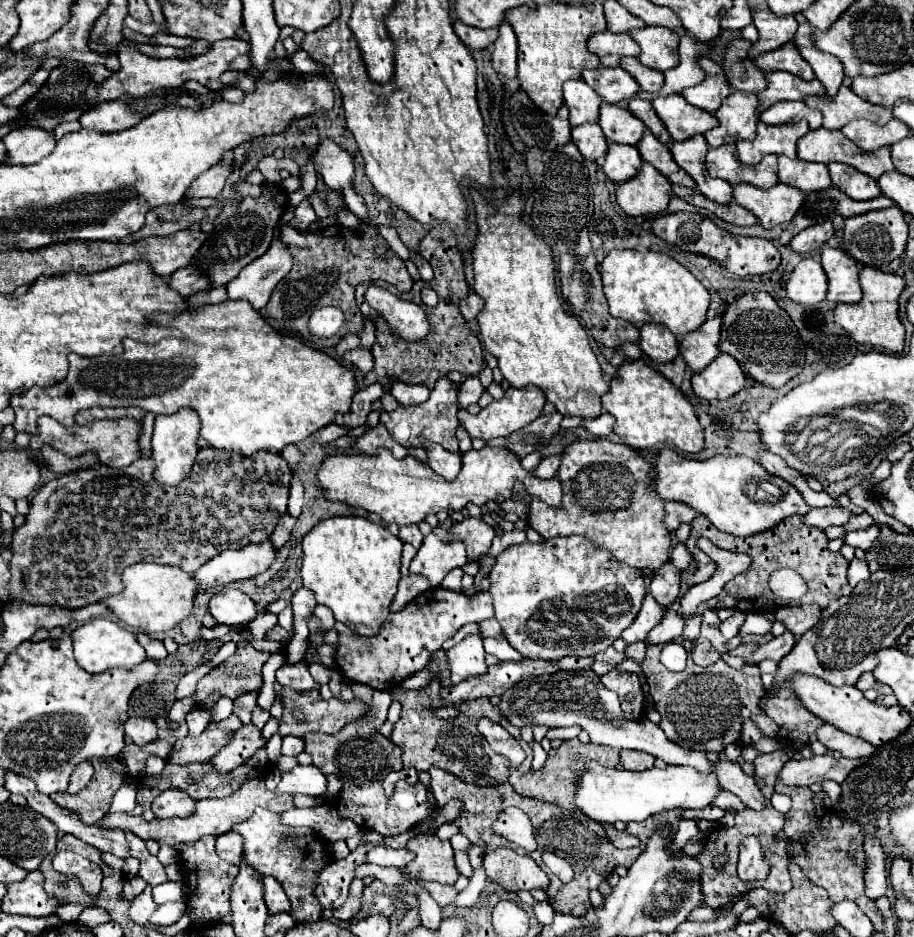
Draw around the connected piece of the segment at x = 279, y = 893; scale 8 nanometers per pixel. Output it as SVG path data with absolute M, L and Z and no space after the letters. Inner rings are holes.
M265 876L263 884L265 884L265 904L267 904L269 912L271 914L289 912L291 904L289 904L289 898L287 898L285 890L281 888L281 884L273 876Z

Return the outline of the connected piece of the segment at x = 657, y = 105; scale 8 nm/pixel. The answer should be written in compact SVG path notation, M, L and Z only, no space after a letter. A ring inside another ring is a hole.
M681 94L657 98L653 100L653 108L675 142L689 140L695 134L705 134L717 126L717 118L713 114L691 106Z

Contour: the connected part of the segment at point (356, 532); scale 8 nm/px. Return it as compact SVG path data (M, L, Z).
M335 516L317 522L303 538L303 586L315 594L315 600L333 610L335 620L349 626L359 636L375 636L389 616L389 604L397 592L399 558L403 542L387 532L385 526L361 516Z

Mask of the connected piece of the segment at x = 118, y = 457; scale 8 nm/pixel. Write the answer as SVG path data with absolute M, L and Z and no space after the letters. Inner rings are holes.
M41 416L37 420L37 442L41 446L53 446L59 452L65 452L67 456L79 456L85 452L95 452L99 462L103 462L105 466L113 466L113 468L125 468L127 464L135 462L137 458L141 458L141 448L139 448L139 436L141 436L141 420L135 418L119 418L119 420L97 420L93 424L85 424L79 426L75 424L73 428L65 428L61 426L57 420L49 418L49 416Z

